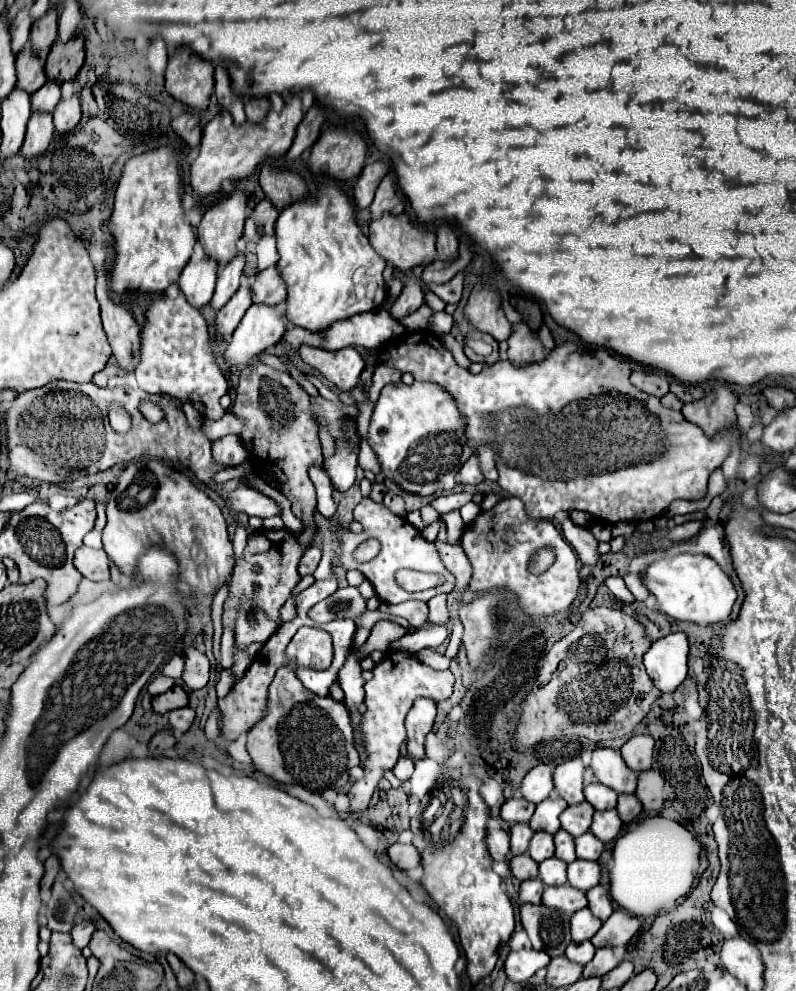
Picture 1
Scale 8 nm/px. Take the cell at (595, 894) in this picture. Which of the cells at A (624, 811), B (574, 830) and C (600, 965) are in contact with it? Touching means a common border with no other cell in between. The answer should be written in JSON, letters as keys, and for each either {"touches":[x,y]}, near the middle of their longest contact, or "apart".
{"A":"apart","B":"apart","C":"apart"}

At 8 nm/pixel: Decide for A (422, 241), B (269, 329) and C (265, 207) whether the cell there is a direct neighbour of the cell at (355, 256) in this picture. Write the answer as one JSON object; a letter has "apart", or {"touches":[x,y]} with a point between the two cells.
{"A":{"touches":[375,251]},"B":{"touches":[285,316]},"C":{"touches":[275,222]}}

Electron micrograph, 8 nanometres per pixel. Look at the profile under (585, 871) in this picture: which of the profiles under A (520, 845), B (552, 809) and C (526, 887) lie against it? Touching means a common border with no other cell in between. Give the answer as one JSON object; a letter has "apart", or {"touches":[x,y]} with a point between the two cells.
{"A":"apart","B":"apart","C":"apart"}

